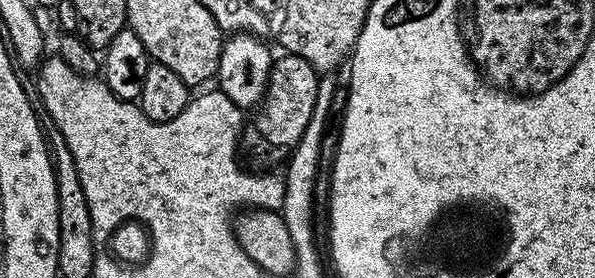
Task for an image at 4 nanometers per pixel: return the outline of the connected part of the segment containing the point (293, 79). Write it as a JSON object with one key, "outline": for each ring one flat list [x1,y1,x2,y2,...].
{"outline":[[285,53,274,62,268,87,255,115,255,129,267,146,285,151,296,146,315,109,319,80,317,70,305,57]]}

